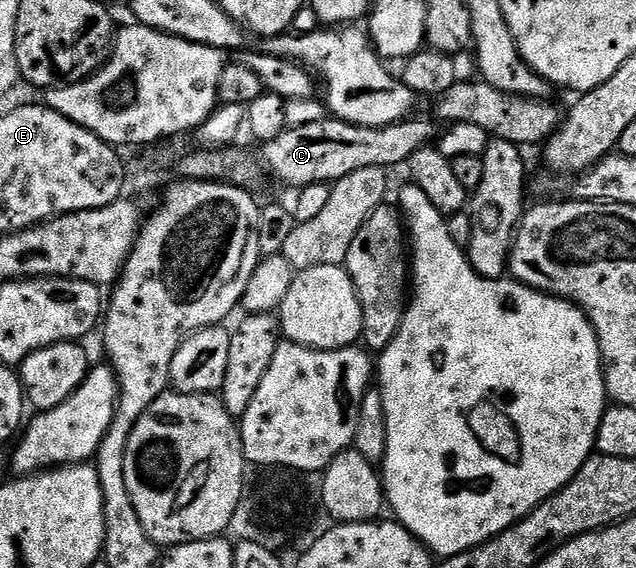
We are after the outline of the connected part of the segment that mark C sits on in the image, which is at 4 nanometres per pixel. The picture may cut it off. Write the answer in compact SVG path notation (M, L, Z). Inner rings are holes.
M326 119L307 121L304 125L289 127L277 139L262 146L261 161L266 172L283 185L292 185L295 191L306 185L325 185L340 181L361 167L390 170L391 165L406 166L418 149L428 148L436 140L436 122L408 119L380 129L351 125L348 121ZM435 124L435 125L434 125ZM267 164L267 165L266 165ZM271 172L271 173L270 173Z

